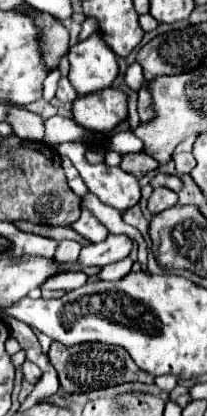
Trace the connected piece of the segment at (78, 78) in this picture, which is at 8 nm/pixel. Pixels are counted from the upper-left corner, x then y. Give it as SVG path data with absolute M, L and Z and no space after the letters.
M99 32L69 48L69 66L71 66L69 68L69 82L73 84L73 88L77 90L79 96L87 96L87 94L93 94L93 92L99 92L99 90L109 88L113 84L117 72L119 72L115 54L101 40L101 34Z

